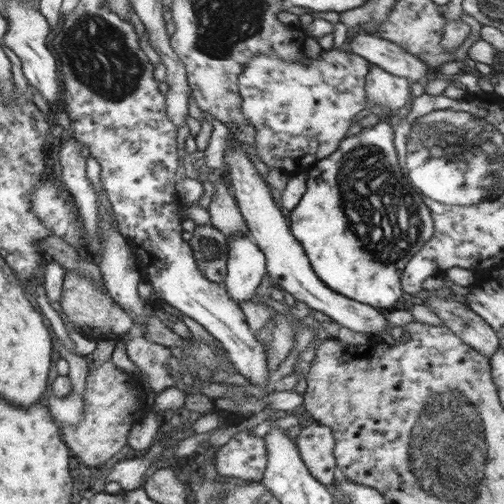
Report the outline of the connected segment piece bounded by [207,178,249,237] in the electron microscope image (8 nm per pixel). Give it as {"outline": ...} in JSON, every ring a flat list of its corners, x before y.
{"outline":[[220,178,213,185,215,191,207,208,211,216,211,225,221,230,227,237,249,236,246,221,239,211,236,199,226,187,224,179]]}

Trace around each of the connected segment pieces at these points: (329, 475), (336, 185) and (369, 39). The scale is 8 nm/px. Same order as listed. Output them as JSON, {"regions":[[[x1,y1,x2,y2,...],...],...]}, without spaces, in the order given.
{"regions":[[[318,422,300,430,296,439,299,455,310,474,323,485,330,485,336,478,338,466,333,455,335,440,332,430]],[[381,120,373,126,363,128,358,134,341,140,333,154,315,162,315,165,307,171,307,174,306,192,302,195,300,202,290,211,288,223,292,234,303,246,309,258,312,270,318,275,318,278,322,279,322,282,325,282,326,286,329,286,334,292,342,296,361,302,364,305,373,306,377,309,394,307,394,303,402,296,402,293,404,293,401,285,401,276,404,266,406,266,408,260,422,248,422,244,430,240,434,232,434,225,430,209,422,202,422,196,420,196,410,184,404,184,408,176,406,176,399,166,394,144,392,120]],[[358,34,350,40,349,45,352,53,377,64,394,76,403,76,412,85,430,81,431,68,427,64,400,45,379,38,376,34]]]}

